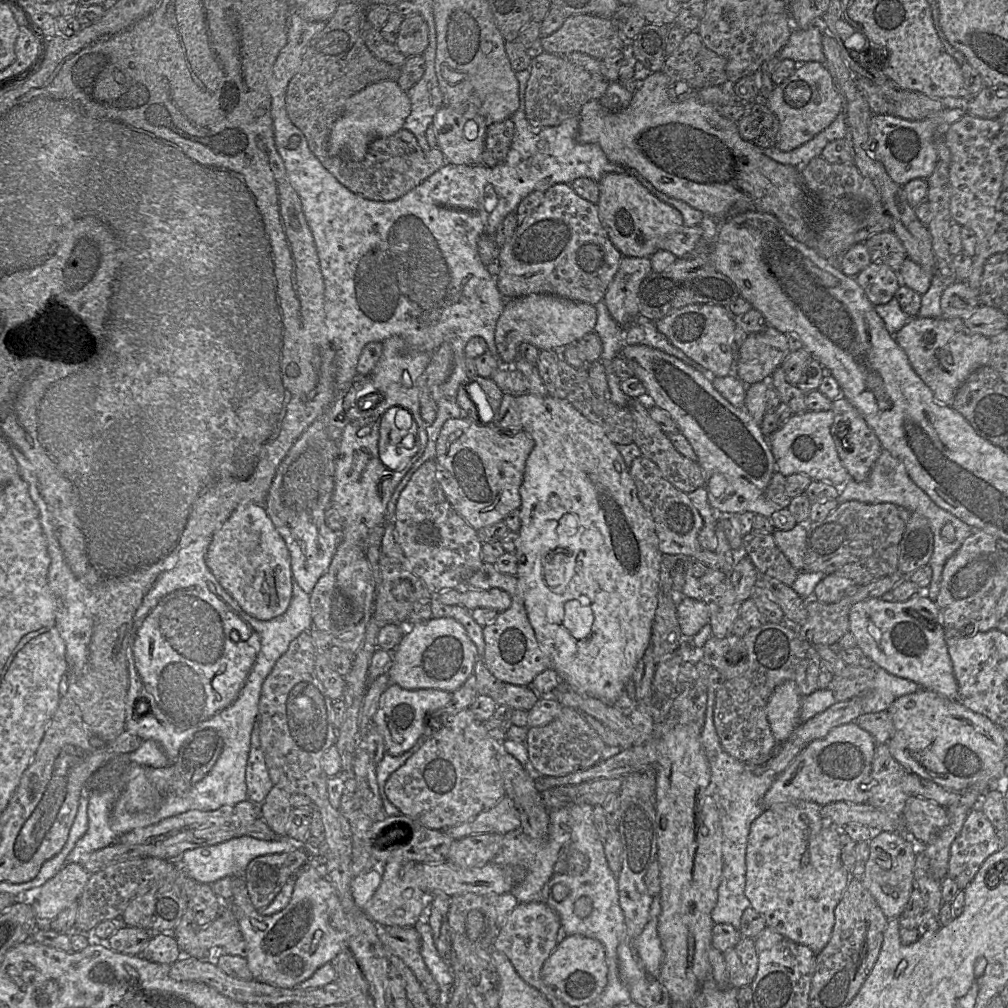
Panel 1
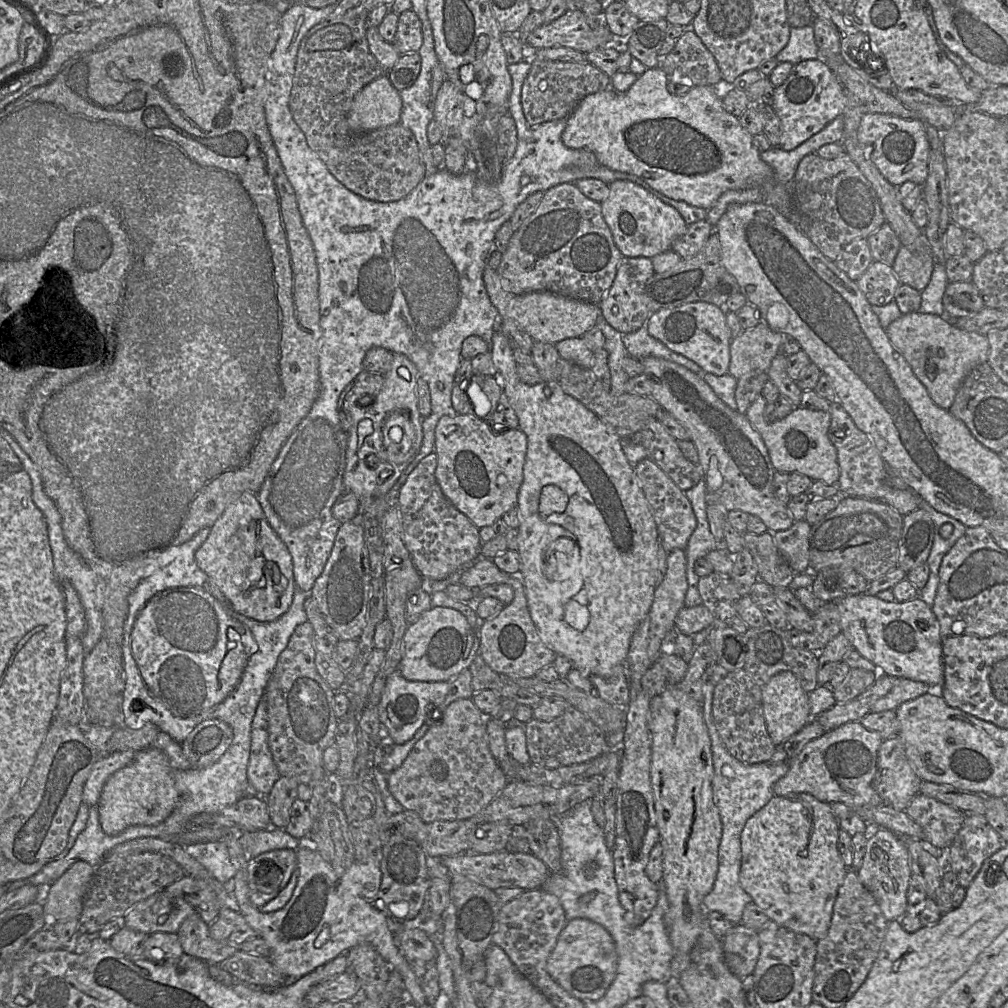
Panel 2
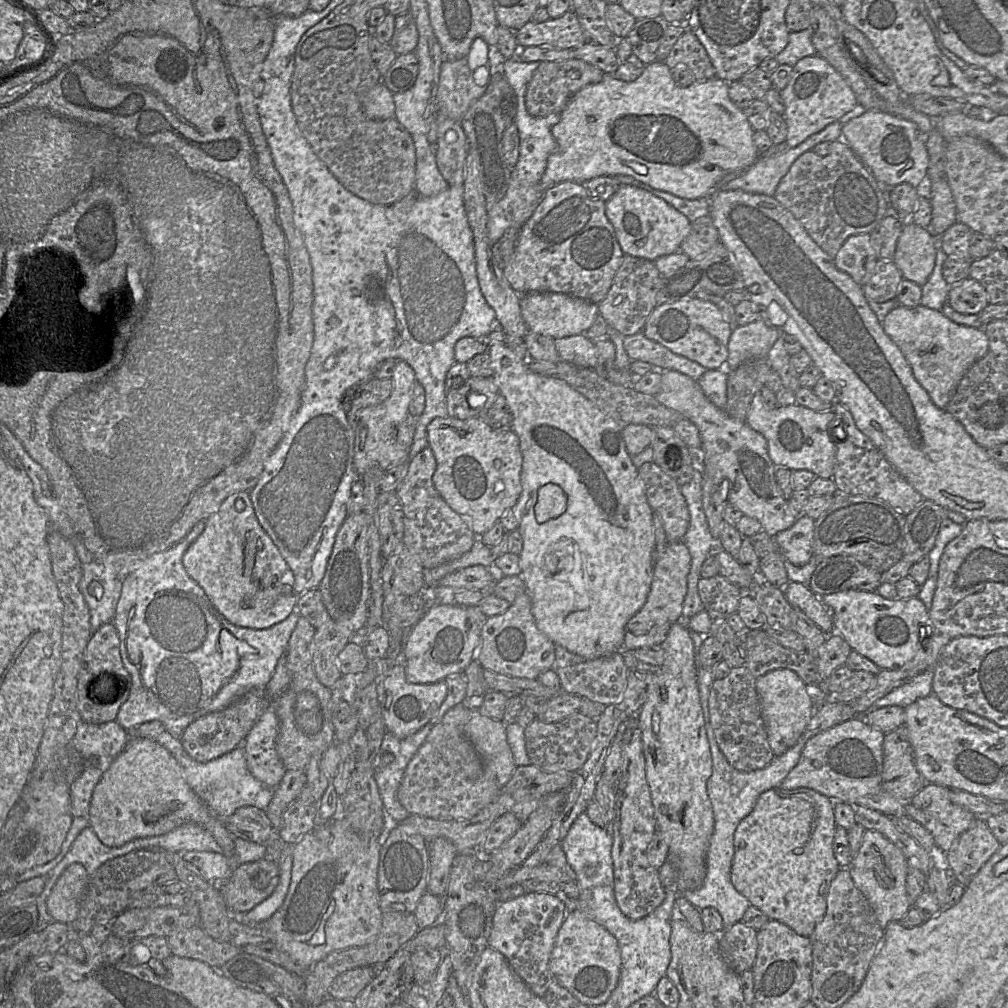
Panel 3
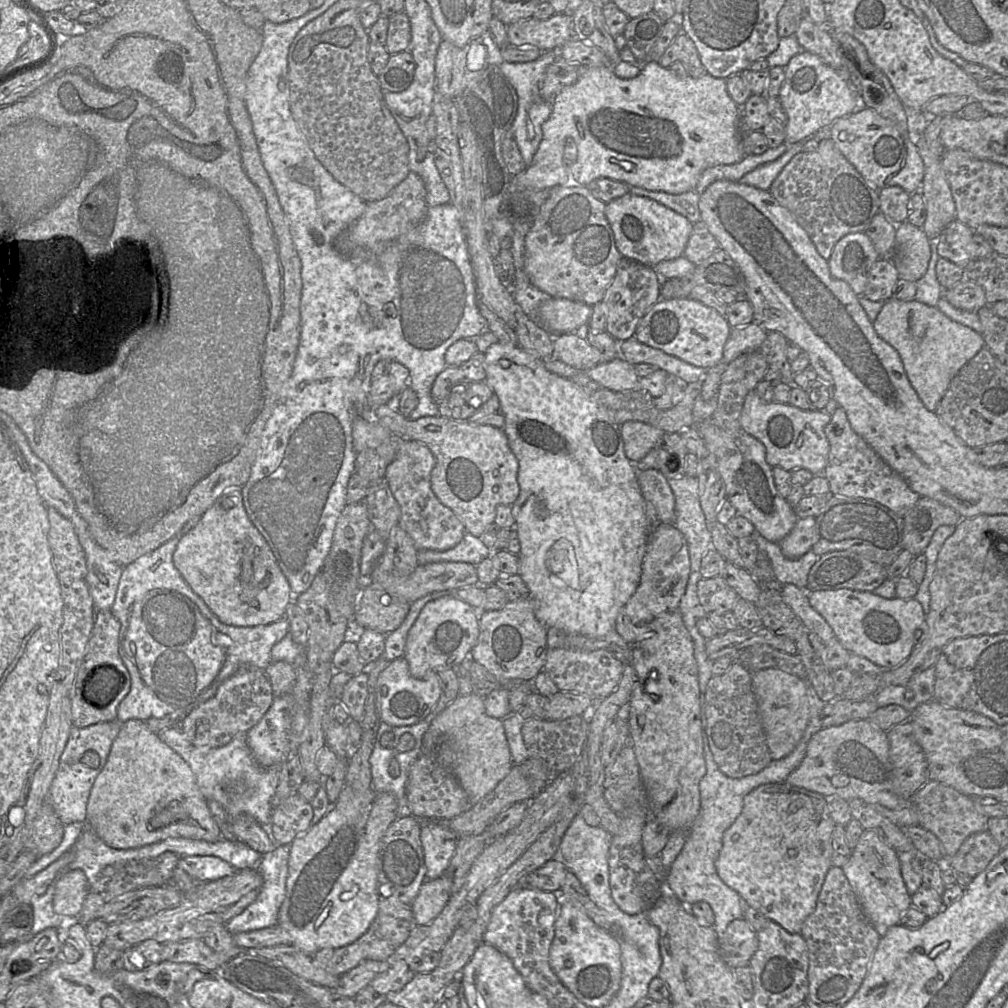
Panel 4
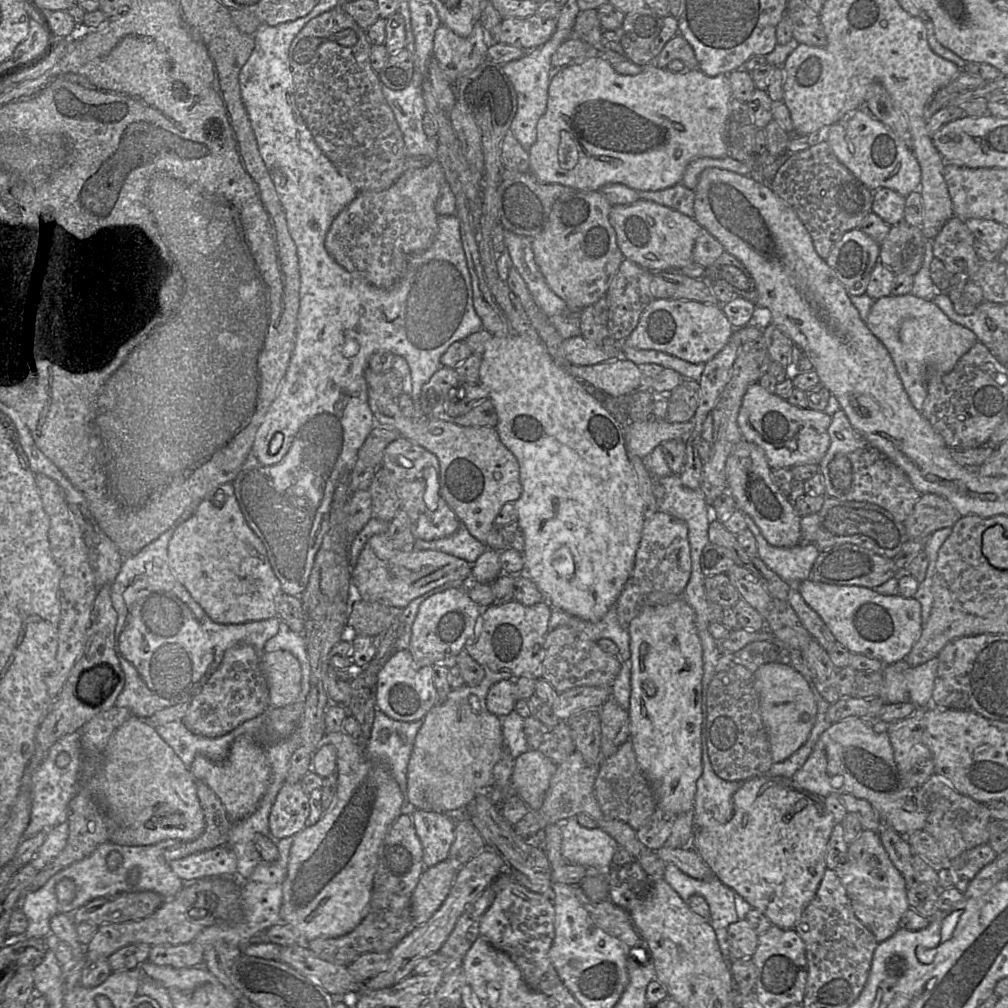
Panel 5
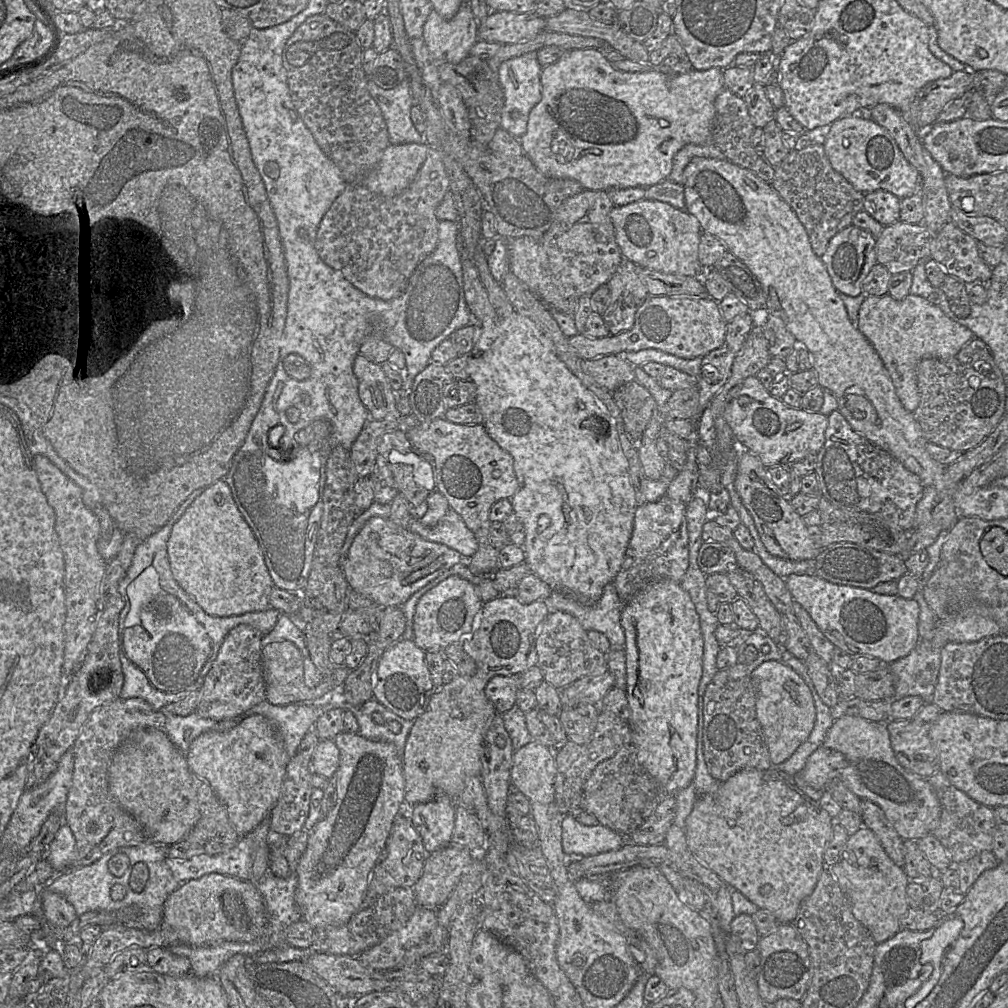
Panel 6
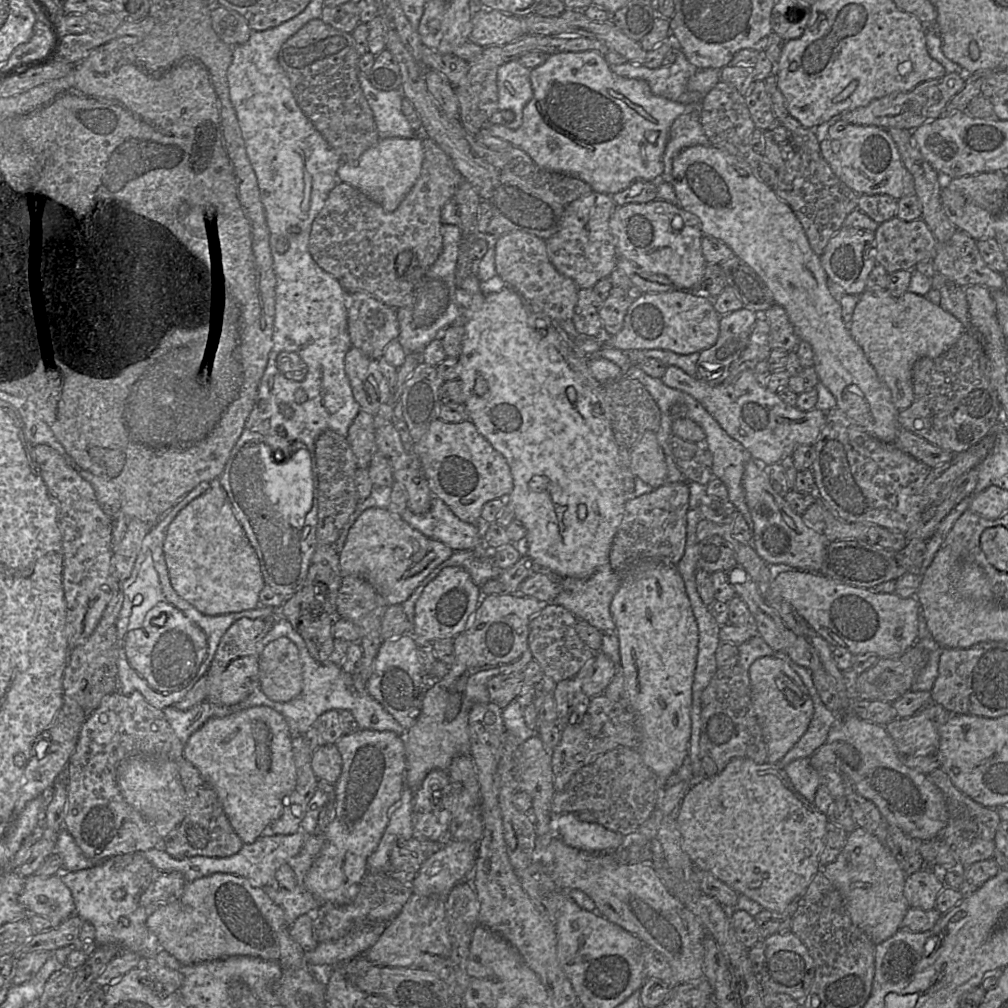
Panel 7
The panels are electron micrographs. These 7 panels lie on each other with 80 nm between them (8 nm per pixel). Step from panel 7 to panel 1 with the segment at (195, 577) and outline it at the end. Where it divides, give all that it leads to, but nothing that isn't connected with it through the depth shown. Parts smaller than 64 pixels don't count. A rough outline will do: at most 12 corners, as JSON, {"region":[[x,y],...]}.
{"region":[[239,505],[205,561],[250,616],[289,607],[291,557],[264,506]]}

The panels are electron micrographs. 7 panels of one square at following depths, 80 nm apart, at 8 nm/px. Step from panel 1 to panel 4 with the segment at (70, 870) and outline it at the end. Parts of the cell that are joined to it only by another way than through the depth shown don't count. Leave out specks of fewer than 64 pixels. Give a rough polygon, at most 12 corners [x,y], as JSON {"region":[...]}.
{"region":[[67,872],[56,883],[53,909],[77,920],[89,890],[85,873]]}

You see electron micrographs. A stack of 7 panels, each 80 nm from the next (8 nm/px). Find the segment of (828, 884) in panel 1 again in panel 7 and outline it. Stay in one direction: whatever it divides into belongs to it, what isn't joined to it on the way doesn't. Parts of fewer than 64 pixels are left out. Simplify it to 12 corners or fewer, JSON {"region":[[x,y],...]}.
{"region":[[735,758],[684,796],[682,848],[791,917],[827,815],[779,764]]}

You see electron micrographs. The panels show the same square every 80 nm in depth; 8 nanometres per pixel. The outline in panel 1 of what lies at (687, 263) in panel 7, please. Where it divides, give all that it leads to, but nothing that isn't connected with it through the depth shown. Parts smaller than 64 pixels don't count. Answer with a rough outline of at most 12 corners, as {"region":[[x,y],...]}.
{"region":[[634,175],[598,183],[599,218],[622,256],[650,257],[682,214]]}

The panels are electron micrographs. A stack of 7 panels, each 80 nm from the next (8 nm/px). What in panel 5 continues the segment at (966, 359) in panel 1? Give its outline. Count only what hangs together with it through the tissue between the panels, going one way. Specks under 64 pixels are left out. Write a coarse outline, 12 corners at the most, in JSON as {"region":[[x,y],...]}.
{"region":[[876,299],[865,324],[917,411],[927,367],[949,373],[978,341],[934,302]]}

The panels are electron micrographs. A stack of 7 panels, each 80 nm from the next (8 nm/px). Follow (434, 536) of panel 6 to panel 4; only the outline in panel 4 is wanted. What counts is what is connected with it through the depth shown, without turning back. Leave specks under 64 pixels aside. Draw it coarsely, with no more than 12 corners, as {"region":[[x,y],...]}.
{"region":[[465,532],[445,551],[417,550],[419,565],[465,562],[476,566],[492,553],[480,537]]}

